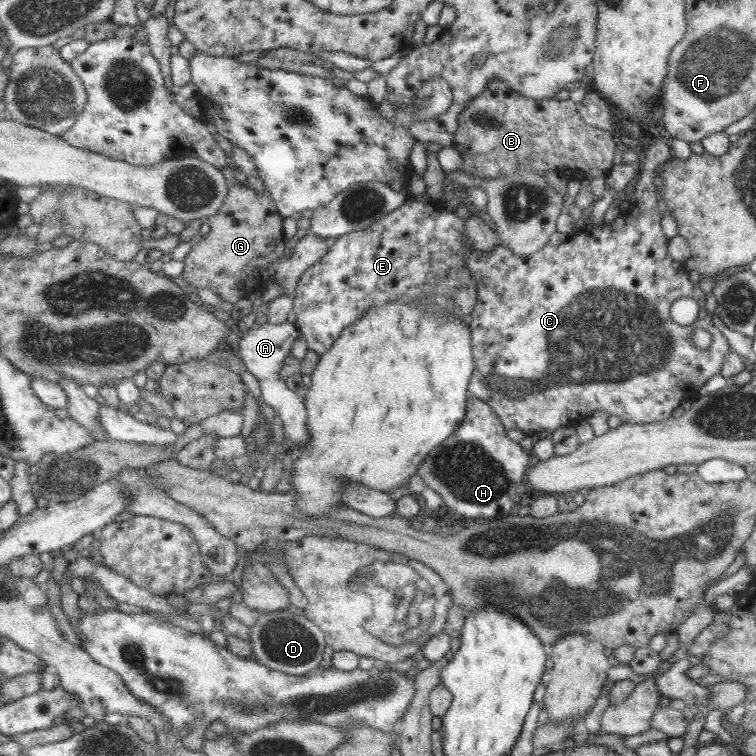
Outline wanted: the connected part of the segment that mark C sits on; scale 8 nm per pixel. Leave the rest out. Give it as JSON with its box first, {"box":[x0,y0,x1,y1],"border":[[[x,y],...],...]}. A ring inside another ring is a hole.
{"box":[467,142,730,434],"border":[[[661,142],[651,144],[647,148],[647,152],[641,154],[634,189],[634,201],[610,223],[604,223],[598,227],[587,224],[583,226],[580,233],[562,234],[555,231],[550,234],[546,246],[525,258],[517,256],[511,252],[511,249],[505,248],[503,245],[495,245],[488,252],[473,250],[469,253],[467,268],[469,268],[469,272],[471,272],[471,276],[477,284],[477,305],[475,305],[475,311],[473,311],[473,315],[469,320],[473,334],[473,353],[476,367],[468,392],[479,396],[479,399],[491,406],[491,411],[493,411],[495,417],[499,418],[499,421],[507,428],[530,434],[539,432],[539,430],[547,430],[552,433],[556,428],[572,426],[579,418],[586,419],[593,412],[599,412],[599,410],[605,412],[607,416],[616,416],[621,423],[625,424],[663,421],[677,413],[684,401],[697,395],[697,391],[706,380],[720,372],[723,359],[729,353],[730,348],[717,328],[714,328],[709,313],[704,309],[705,295],[698,285],[692,286],[689,282],[687,270],[682,261],[671,259],[669,253],[667,253],[668,239],[661,232],[659,225],[661,216],[657,211],[658,199],[655,195],[653,178],[656,176],[655,168],[670,156],[672,156],[671,149],[667,148],[665,144],[661,144]],[[682,297],[695,300],[697,307],[699,307],[695,321],[686,326],[679,326],[679,324],[669,320],[669,307],[671,307],[673,300]],[[696,328],[703,329],[711,335],[712,343],[707,350],[698,350],[693,346],[691,333]]]}

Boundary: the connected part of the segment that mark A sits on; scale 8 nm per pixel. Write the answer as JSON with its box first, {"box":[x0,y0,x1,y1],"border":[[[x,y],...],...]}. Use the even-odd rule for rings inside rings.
{"box":[239,322,310,450],"border":[[[265,322],[263,325],[254,325],[251,330],[241,332],[239,341],[239,356],[246,364],[246,368],[257,380],[261,386],[261,396],[263,402],[269,405],[281,418],[285,436],[293,440],[300,450],[306,449],[306,444],[310,441],[310,432],[308,429],[309,413],[305,399],[297,392],[287,388],[287,384],[282,378],[282,366],[285,359],[293,354],[295,342],[302,337],[297,326],[291,322],[281,324],[270,324]]]}

